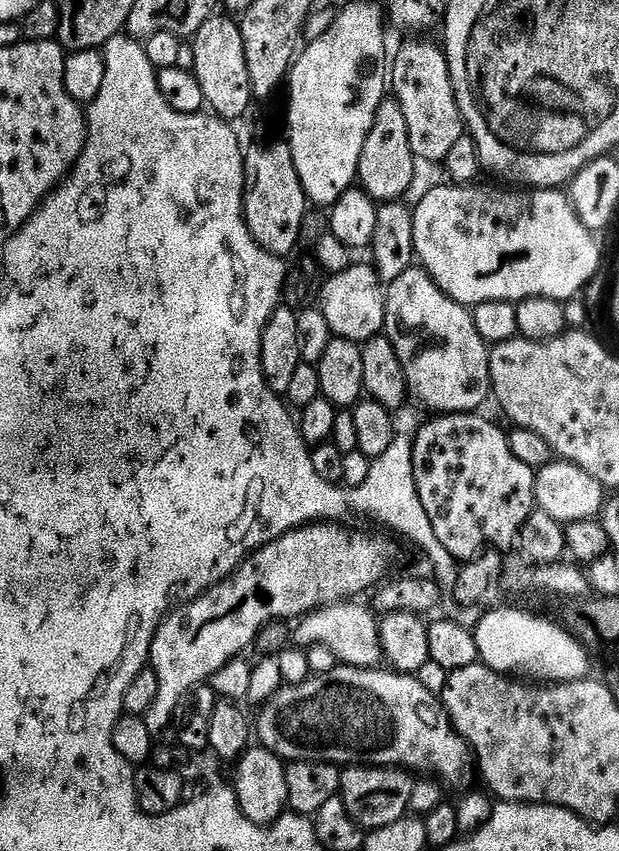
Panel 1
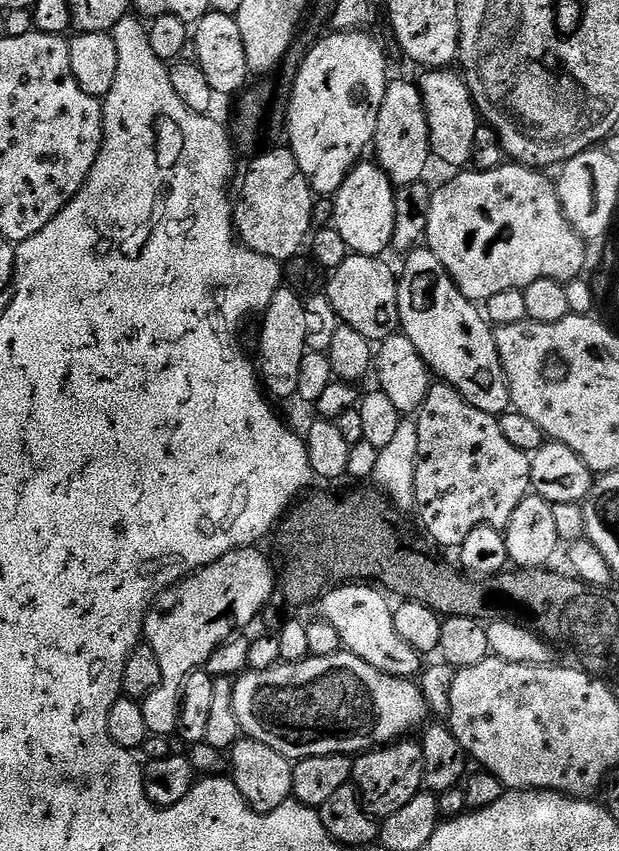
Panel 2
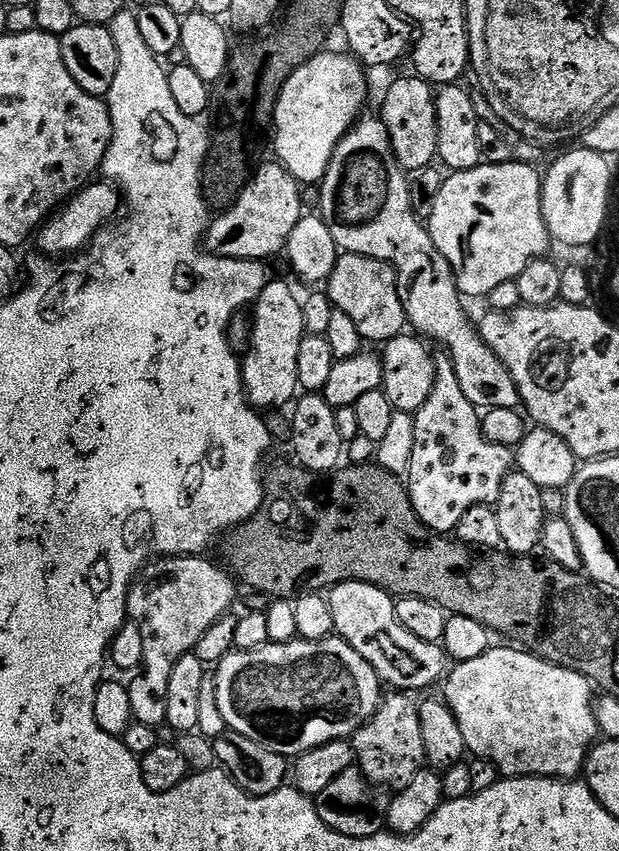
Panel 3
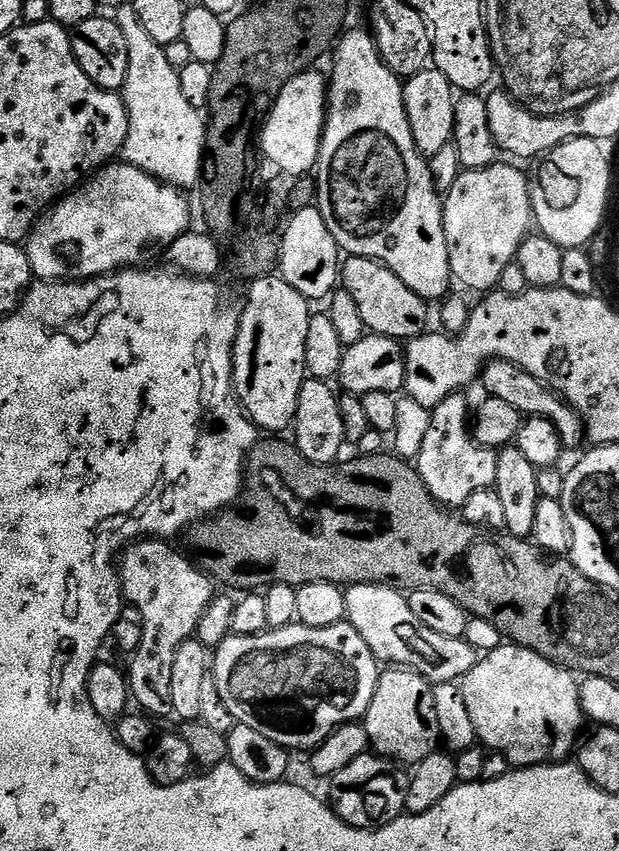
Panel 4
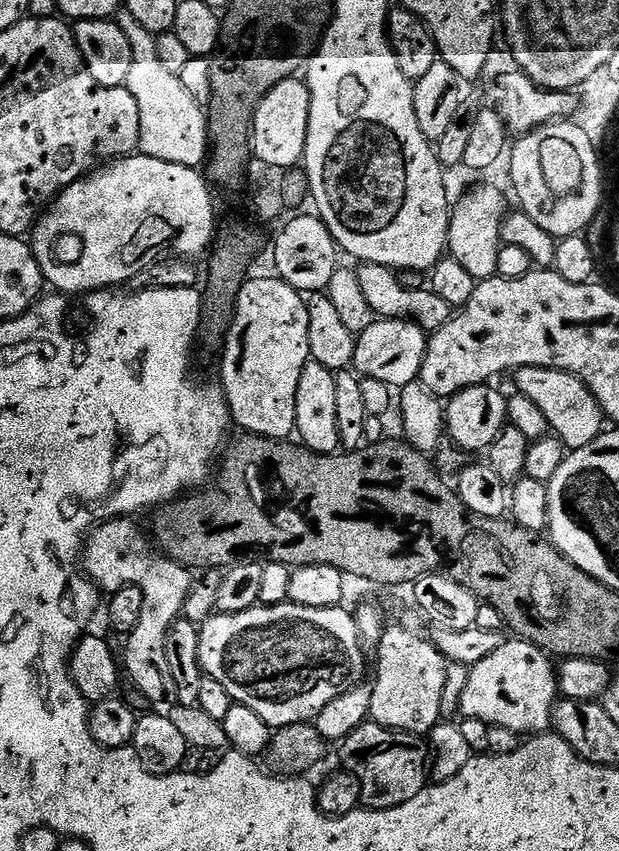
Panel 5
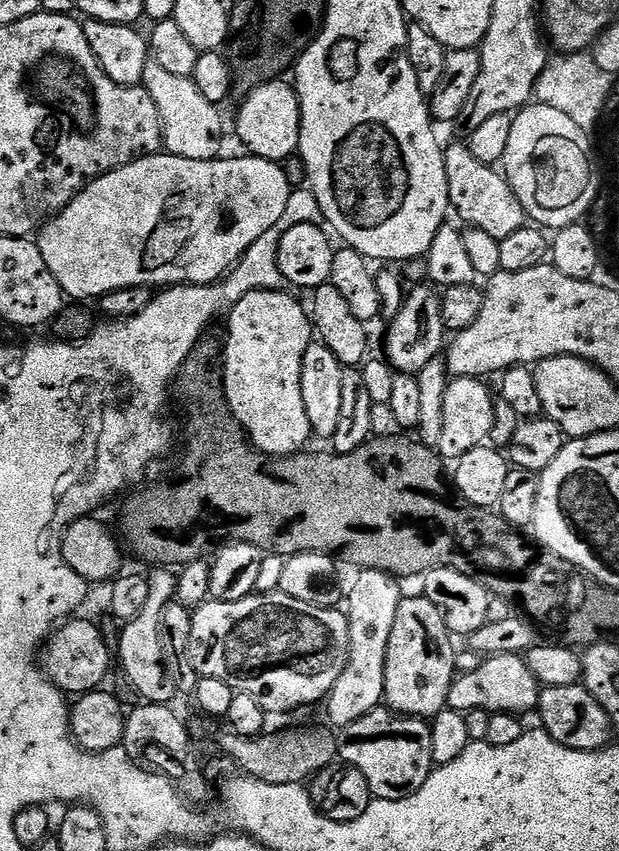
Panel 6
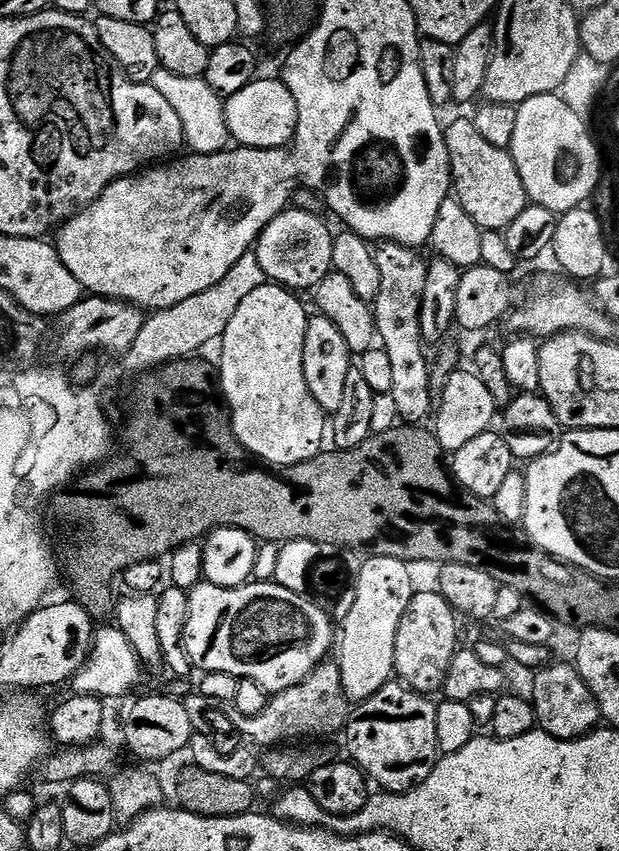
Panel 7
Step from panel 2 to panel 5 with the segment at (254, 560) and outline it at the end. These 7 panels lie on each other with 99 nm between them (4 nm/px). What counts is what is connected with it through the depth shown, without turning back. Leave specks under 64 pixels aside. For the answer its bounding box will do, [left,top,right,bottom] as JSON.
[82,518,193,710]

